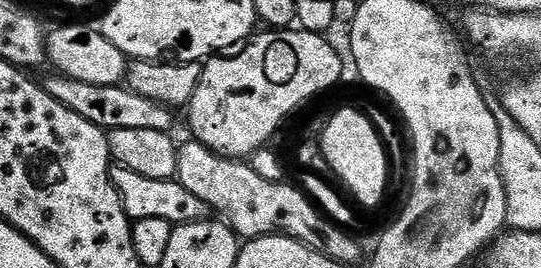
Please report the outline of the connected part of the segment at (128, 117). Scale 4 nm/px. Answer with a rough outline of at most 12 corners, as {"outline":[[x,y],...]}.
{"outline":[[44,78],[63,107],[106,131],[169,133],[174,110],[134,89]]}

